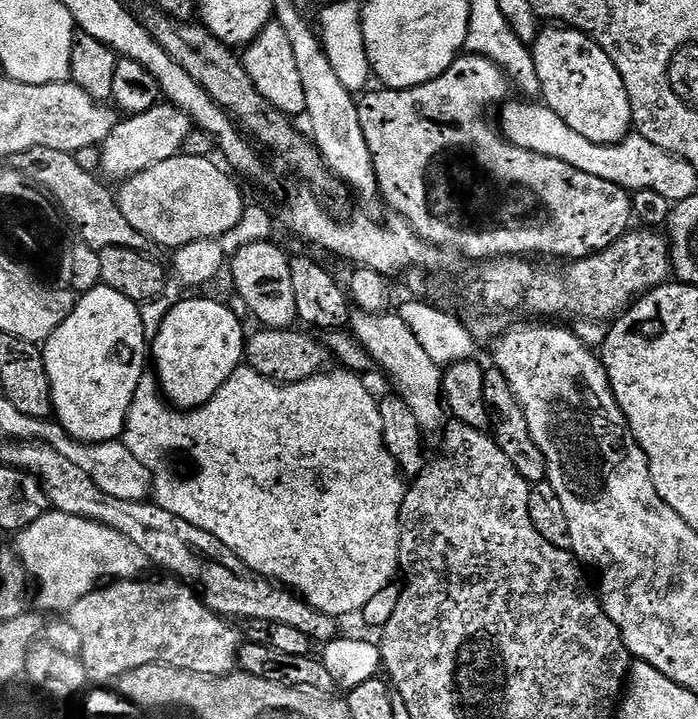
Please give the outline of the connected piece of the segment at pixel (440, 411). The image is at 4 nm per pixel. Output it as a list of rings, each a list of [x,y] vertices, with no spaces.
[[[353,311],[350,316],[350,331],[360,341],[361,348],[372,357],[375,367],[381,368],[386,375],[392,376],[397,384],[398,394],[414,410],[414,418],[418,418],[425,433],[439,433],[446,424],[446,405],[442,395],[442,368],[435,364],[421,343],[414,338],[413,331],[397,314],[388,312]]]

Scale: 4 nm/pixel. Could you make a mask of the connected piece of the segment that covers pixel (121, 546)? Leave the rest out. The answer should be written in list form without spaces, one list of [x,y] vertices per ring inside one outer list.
[[[49,510],[19,535],[14,551],[35,587],[36,584],[40,587],[40,604],[48,612],[67,613],[105,582],[134,580],[143,577],[147,573],[144,571],[150,568],[146,554],[142,554],[126,534],[118,534],[118,530],[110,526],[74,514]]]

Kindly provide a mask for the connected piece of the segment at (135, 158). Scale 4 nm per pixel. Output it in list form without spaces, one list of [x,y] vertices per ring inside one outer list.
[[[167,102],[155,104],[153,108],[137,116],[121,119],[116,129],[99,145],[100,172],[109,181],[123,182],[150,166],[158,166],[158,162],[179,156],[193,127],[193,122],[186,113]]]

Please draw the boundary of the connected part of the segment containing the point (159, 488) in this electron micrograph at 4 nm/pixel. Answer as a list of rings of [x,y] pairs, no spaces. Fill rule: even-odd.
[[[241,366],[228,379],[226,386],[222,386],[222,390],[218,390],[216,396],[210,398],[208,404],[191,410],[171,407],[158,391],[155,375],[146,374],[138,382],[138,390],[134,390],[134,402],[128,411],[122,443],[130,450],[130,454],[134,454],[134,458],[138,458],[138,462],[142,462],[146,470],[150,470],[154,481],[154,503],[178,514],[178,518],[186,518],[186,522],[214,534],[214,538],[218,538],[218,542],[225,544],[242,562],[246,562],[250,570],[267,580],[287,586],[310,606],[314,606],[314,610],[327,616],[343,618],[351,612],[363,613],[366,602],[370,602],[370,598],[374,598],[376,594],[382,594],[382,590],[386,590],[386,586],[393,583],[401,571],[399,514],[406,491],[406,480],[384,445],[382,414],[377,397],[372,397],[371,390],[360,381],[363,379],[355,371],[339,371],[333,376],[312,376],[297,384],[277,384],[265,379],[252,368]]]

